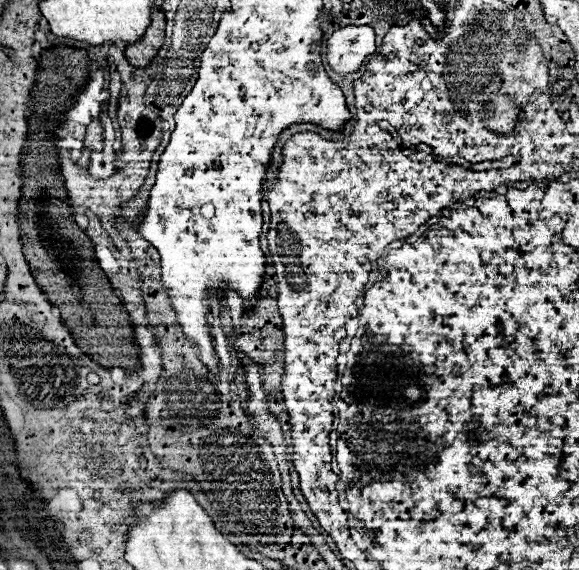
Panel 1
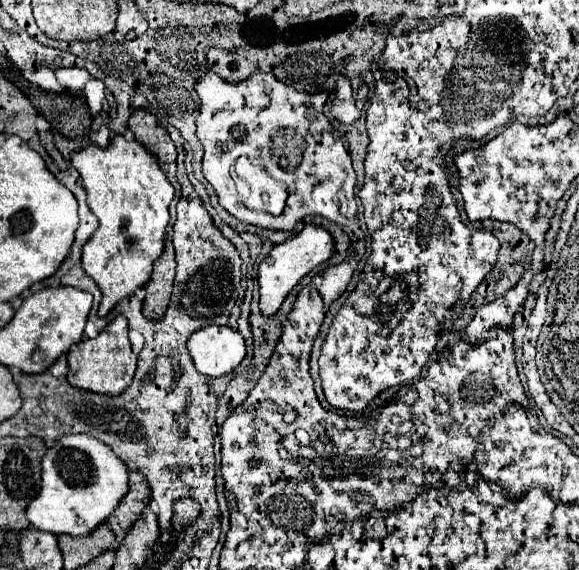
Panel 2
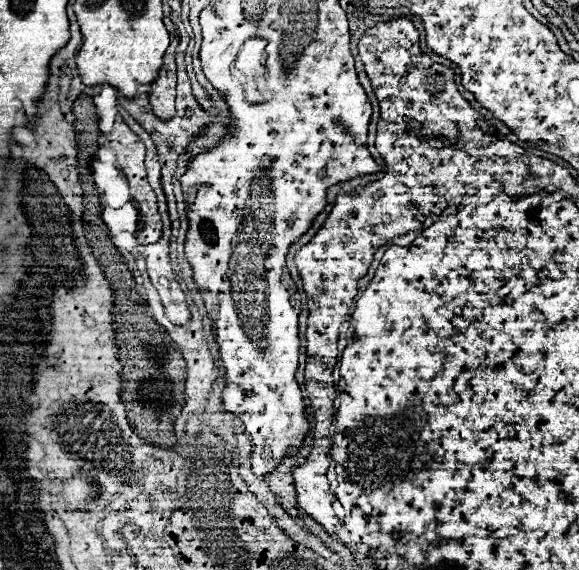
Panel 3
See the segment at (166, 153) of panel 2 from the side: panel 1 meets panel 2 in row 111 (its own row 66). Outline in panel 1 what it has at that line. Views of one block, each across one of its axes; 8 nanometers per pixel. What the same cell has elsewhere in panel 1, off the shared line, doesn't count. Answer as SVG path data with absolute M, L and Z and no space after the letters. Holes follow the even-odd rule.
M152 4L152 14L150 14L150 26L146 28L144 36L140 40L136 40L134 44L128 44L124 54L128 58L128 62L136 68L144 68L150 64L150 60L156 56L156 52L162 46L164 40L164 24L166 24L166 16L160 8L160 4Z

